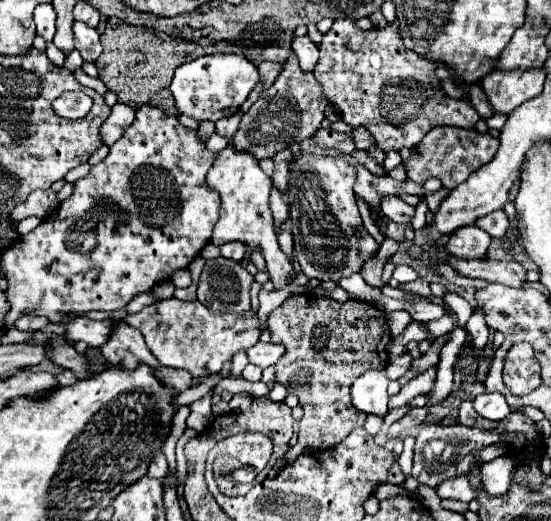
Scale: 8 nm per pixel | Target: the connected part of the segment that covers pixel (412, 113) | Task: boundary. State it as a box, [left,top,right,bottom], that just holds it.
[314,18,480,152]

